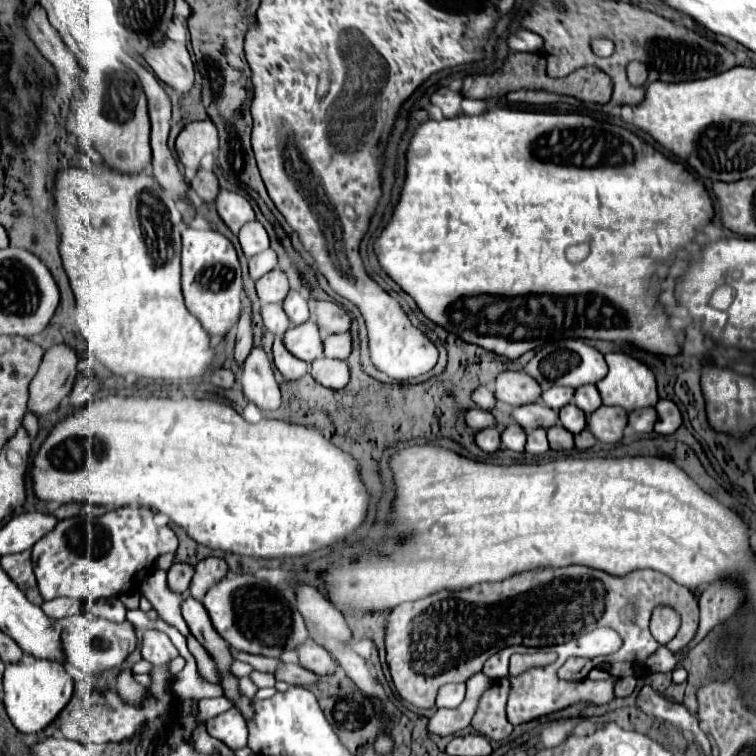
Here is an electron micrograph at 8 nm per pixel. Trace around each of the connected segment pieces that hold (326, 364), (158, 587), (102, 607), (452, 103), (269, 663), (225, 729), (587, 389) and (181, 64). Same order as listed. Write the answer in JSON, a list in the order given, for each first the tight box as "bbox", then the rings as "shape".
[{"bbox":[312,357,350,389],"shape":[[[322,357],[322,359],[314,361],[312,377],[328,389],[342,389],[350,381],[350,369],[348,369],[346,361]]]},{"bbox":[140,567,188,635],"shape":[[[154,567],[148,575],[146,581],[142,581],[140,585],[140,595],[144,595],[156,609],[156,613],[168,621],[170,625],[174,625],[182,635],[188,633],[186,621],[180,613],[182,607],[182,597],[186,597],[186,593],[176,593],[168,587],[166,581],[166,571]]]},{"bbox":[90,597,126,621],"shape":[[[114,597],[110,601],[96,601],[96,603],[90,603],[90,611],[96,615],[96,617],[104,617],[104,619],[110,619],[110,621],[124,621],[126,619],[126,605]]]},{"bbox":[432,89,464,119],"shape":[[[440,89],[432,95],[432,103],[438,105],[442,109],[444,117],[448,117],[448,119],[462,115],[462,107],[460,107],[462,99],[464,97],[460,91],[450,91],[450,89]]]},{"bbox":[234,651,280,673],"shape":[[[234,651],[234,657],[238,661],[250,663],[256,671],[266,671],[266,673],[274,673],[274,669],[280,665],[280,659],[270,659],[270,657],[260,657],[260,655],[248,655],[248,653],[238,653],[238,651]]]},{"bbox":[206,707,246,751],"shape":[[[234,707],[218,717],[212,717],[206,723],[206,729],[212,737],[226,743],[232,751],[246,747],[246,721]]]},{"bbox":[574,385,602,413],"shape":[[[582,385],[576,389],[576,395],[574,395],[574,403],[586,413],[594,413],[600,405],[602,405],[602,399],[600,399],[600,393],[596,389],[596,385]]]},{"bbox":[142,39,194,93],"shape":[[[164,39],[148,47],[142,57],[154,69],[156,77],[174,87],[178,93],[188,93],[194,85],[194,65],[184,43]]]}]

